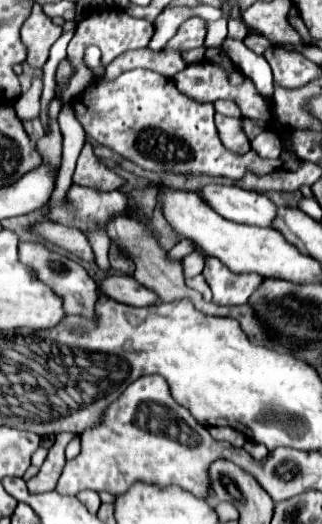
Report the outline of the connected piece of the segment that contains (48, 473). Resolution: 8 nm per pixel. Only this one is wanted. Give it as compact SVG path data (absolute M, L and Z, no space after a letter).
M59 433L55 437L53 447L49 449L49 455L45 459L45 463L41 465L39 473L27 481L27 487L31 489L31 493L43 493L43 491L53 491L55 483L63 471L63 463L65 463L65 453L63 449L67 447L67 443L75 437L75 433Z

